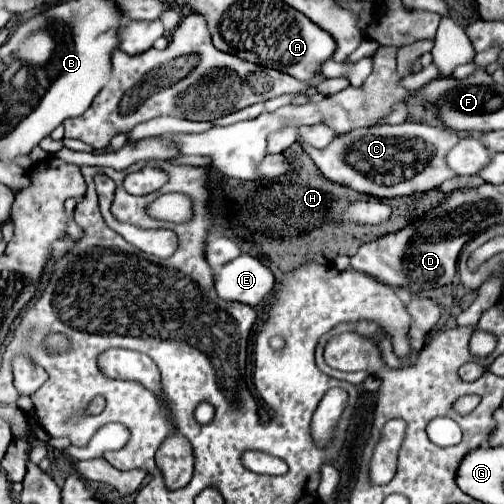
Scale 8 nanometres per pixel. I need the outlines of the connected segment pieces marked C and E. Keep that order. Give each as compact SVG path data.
M425 123L375 125L353 129L347 135L337 135L325 149L305 149L319 171L333 183L341 183L359 193L377 199L411 195L415 191L431 191L445 179L455 177L447 169L445 155L459 141L459 135Z
M239 255L215 273L215 291L225 301L239 301L255 307L273 289L271 269L257 257Z

